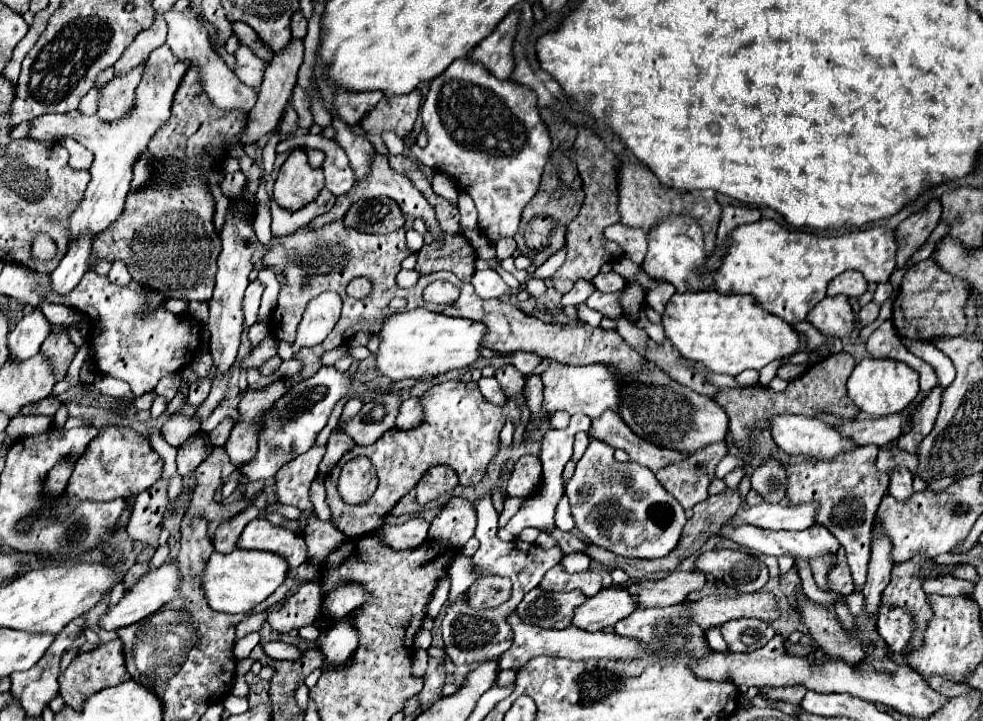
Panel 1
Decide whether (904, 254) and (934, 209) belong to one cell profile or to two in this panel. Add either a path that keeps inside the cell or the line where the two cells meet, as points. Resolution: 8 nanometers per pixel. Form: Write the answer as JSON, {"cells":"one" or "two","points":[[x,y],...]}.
{"cells":"one","points":[[916,230]]}

